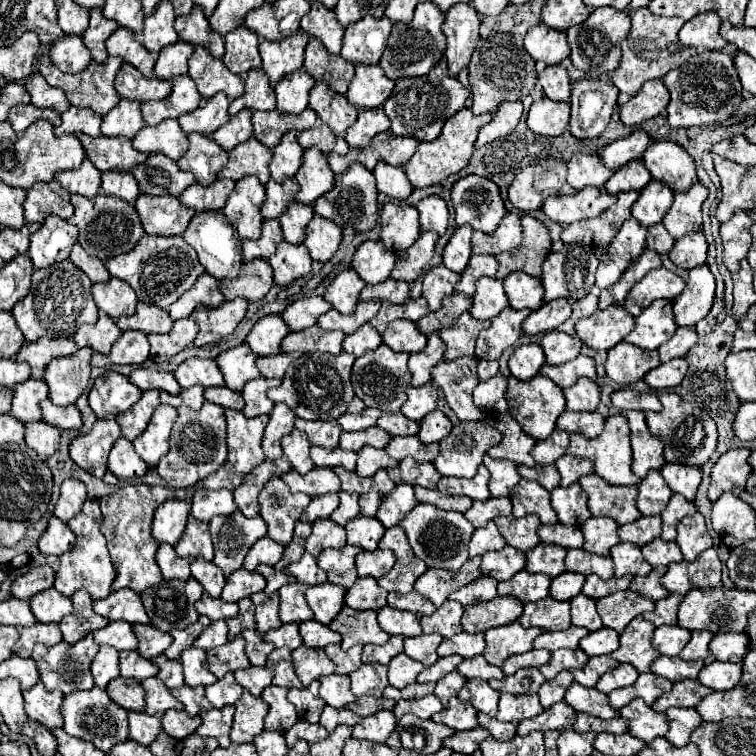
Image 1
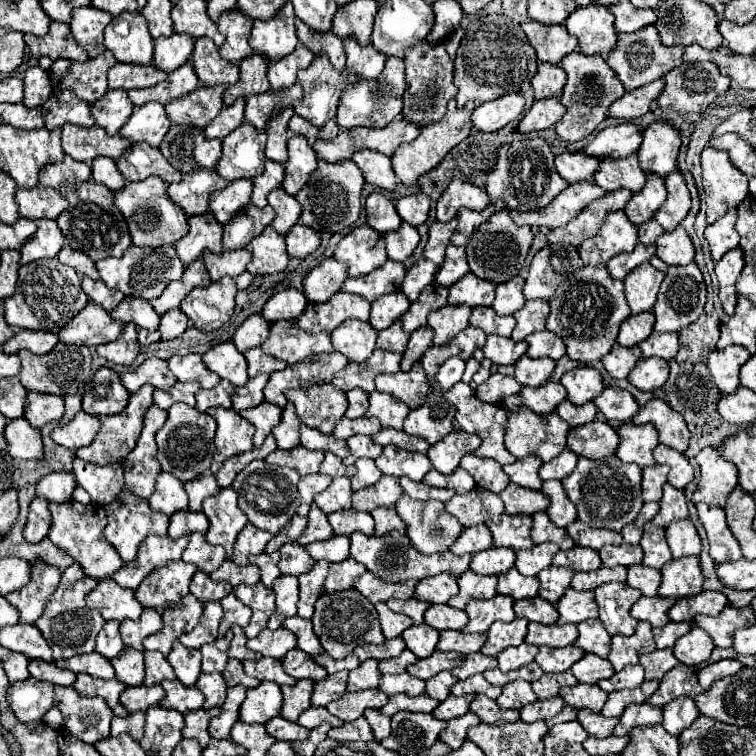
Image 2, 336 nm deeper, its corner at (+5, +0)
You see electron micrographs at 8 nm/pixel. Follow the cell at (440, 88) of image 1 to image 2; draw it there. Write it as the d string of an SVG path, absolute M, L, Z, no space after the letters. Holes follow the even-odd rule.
M422 41L418 43L418 47L406 51L404 63L406 63L406 91L402 95L404 101L402 117L408 123L416 123L418 127L426 127L440 121L446 113L448 101L456 97L456 87L452 83L454 63L448 57L444 45L442 43L432 45L428 41Z

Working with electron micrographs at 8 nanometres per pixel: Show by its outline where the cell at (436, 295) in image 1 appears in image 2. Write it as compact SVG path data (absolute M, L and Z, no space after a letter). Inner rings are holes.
M420 259L416 265L412 265L406 271L406 277L402 283L402 293L410 299L410 303L414 303L418 299L420 291L434 281L434 275L438 273L438 269L440 267L436 263L430 263L428 259Z

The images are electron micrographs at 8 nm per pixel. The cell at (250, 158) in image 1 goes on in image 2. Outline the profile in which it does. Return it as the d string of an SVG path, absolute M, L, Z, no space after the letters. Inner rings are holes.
M242 123L222 139L222 157L216 165L216 173L226 181L254 179L262 173L266 161L264 143L264 131L256 131L256 127L250 127L250 123Z

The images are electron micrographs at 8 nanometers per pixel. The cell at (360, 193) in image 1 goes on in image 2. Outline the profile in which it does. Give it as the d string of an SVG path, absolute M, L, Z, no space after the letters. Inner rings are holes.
M318 161L318 169L310 175L308 183L302 187L302 191L296 195L298 203L302 205L300 223L314 227L316 231L330 231L330 233L346 233L354 221L360 217L360 193L364 187L362 171L354 161L342 161L342 163L326 163Z

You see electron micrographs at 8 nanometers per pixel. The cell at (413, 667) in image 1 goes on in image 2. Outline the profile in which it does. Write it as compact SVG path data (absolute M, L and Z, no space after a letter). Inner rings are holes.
M404 649L402 655L392 657L392 659L386 659L386 661L380 661L380 673L392 673L392 675L404 673L410 663L416 663L416 659L418 659L418 657L416 657L412 651Z

